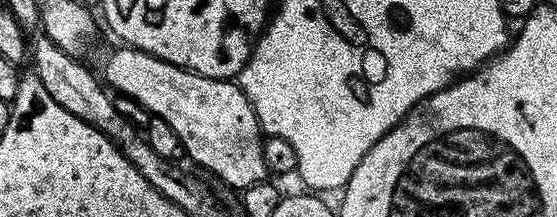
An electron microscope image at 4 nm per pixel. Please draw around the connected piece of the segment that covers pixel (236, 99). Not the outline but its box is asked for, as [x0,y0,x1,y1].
[104,47,268,191]

